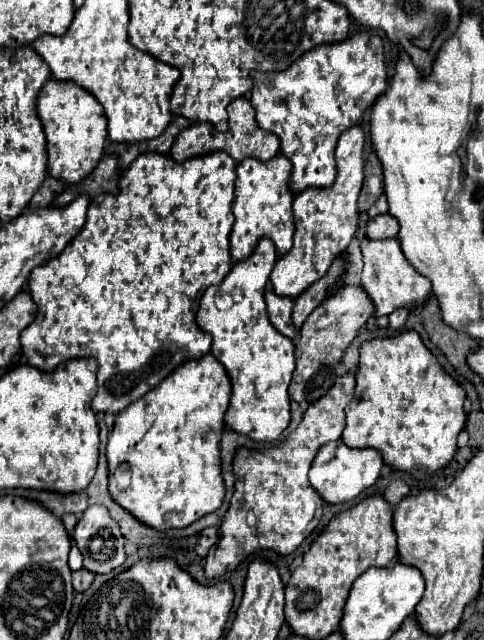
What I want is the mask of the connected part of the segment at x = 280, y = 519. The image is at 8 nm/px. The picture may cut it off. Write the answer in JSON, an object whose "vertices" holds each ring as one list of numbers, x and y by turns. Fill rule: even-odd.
{"vertices":[[351,372,341,376,323,398,315,400,307,408,299,428,291,432,291,436,283,444,279,444,285,450,237,450,233,458,235,492,231,506,219,526,219,542,209,550,205,558,203,568,207,580,235,570,237,564,241,564,257,550,275,550,277,554,287,556,297,550,297,546,313,532,323,516,323,500,311,488,307,472,317,450,323,444,341,438,345,426,345,406,353,398,353,388,355,376],[251,516,255,522,249,520]]}

